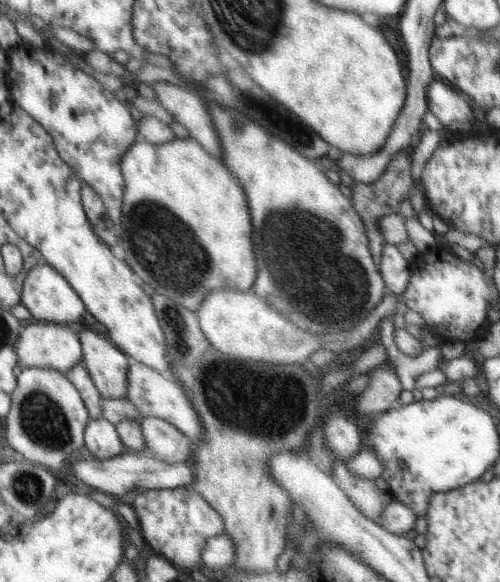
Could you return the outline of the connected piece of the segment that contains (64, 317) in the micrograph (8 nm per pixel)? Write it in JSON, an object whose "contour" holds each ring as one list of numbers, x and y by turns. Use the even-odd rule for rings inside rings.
{"contour":[[49,263,34,267,24,287,22,303,31,310,34,321,70,324,76,327,81,327,89,321,88,307,82,296,78,294,66,276,63,276,57,268,49,265],[81,319,83,319,83,323,79,323]]}

